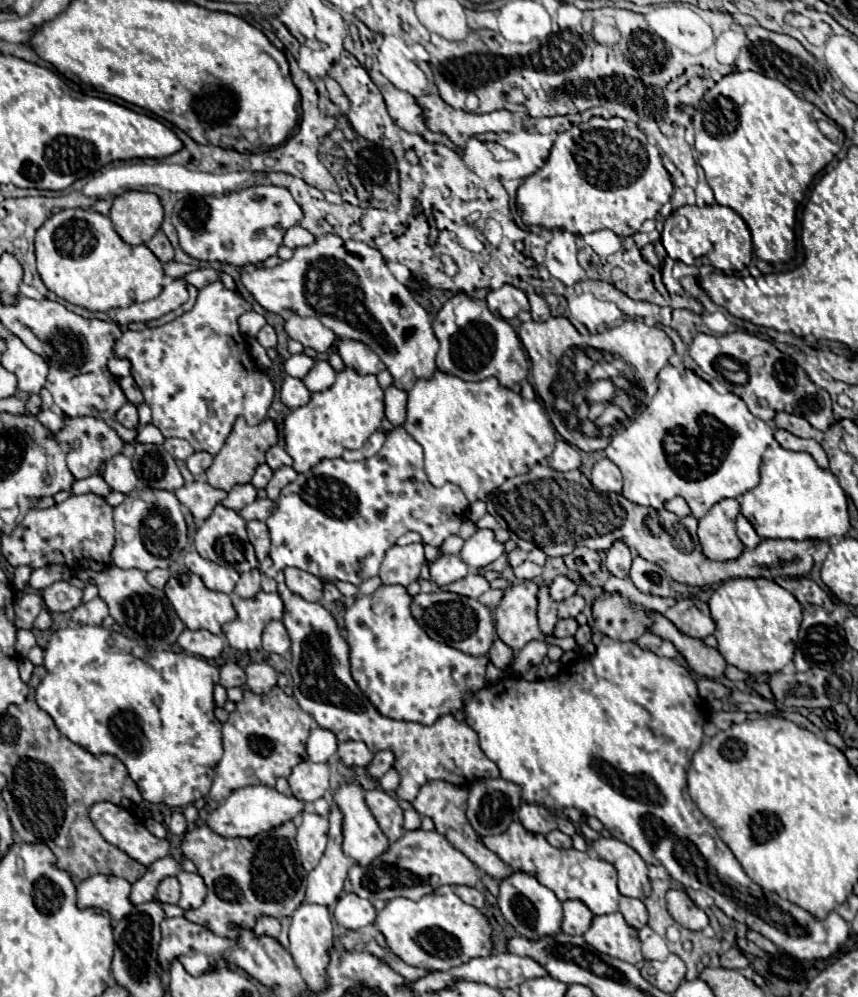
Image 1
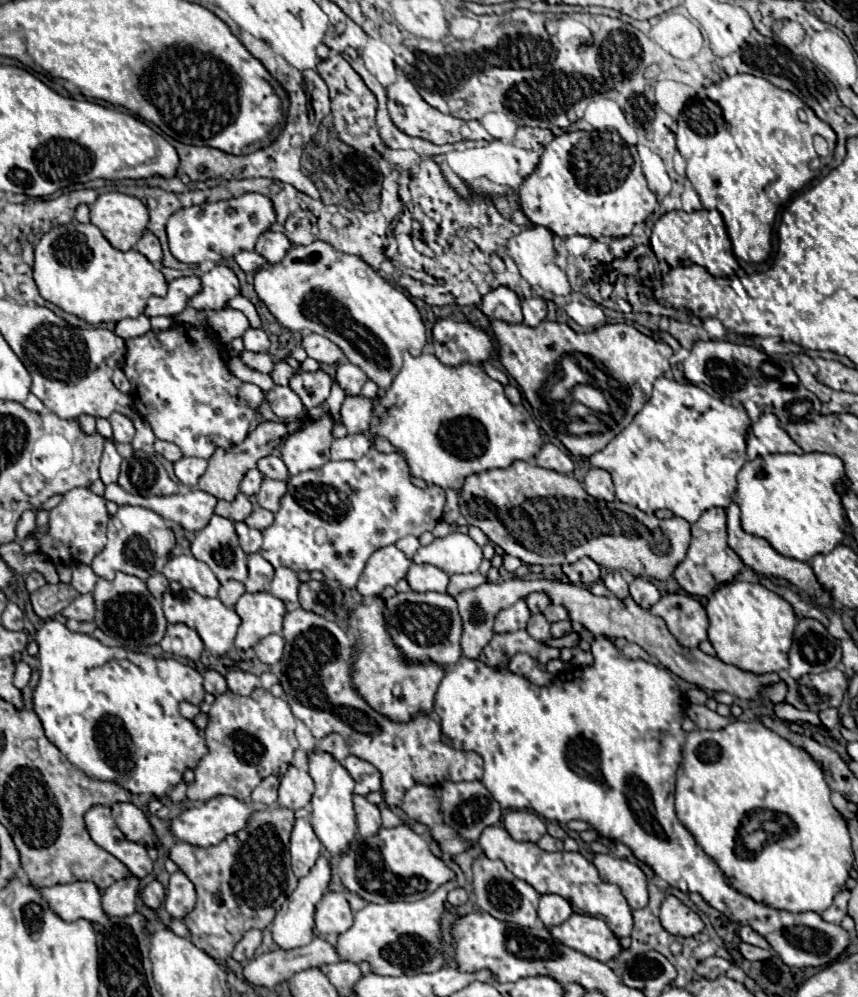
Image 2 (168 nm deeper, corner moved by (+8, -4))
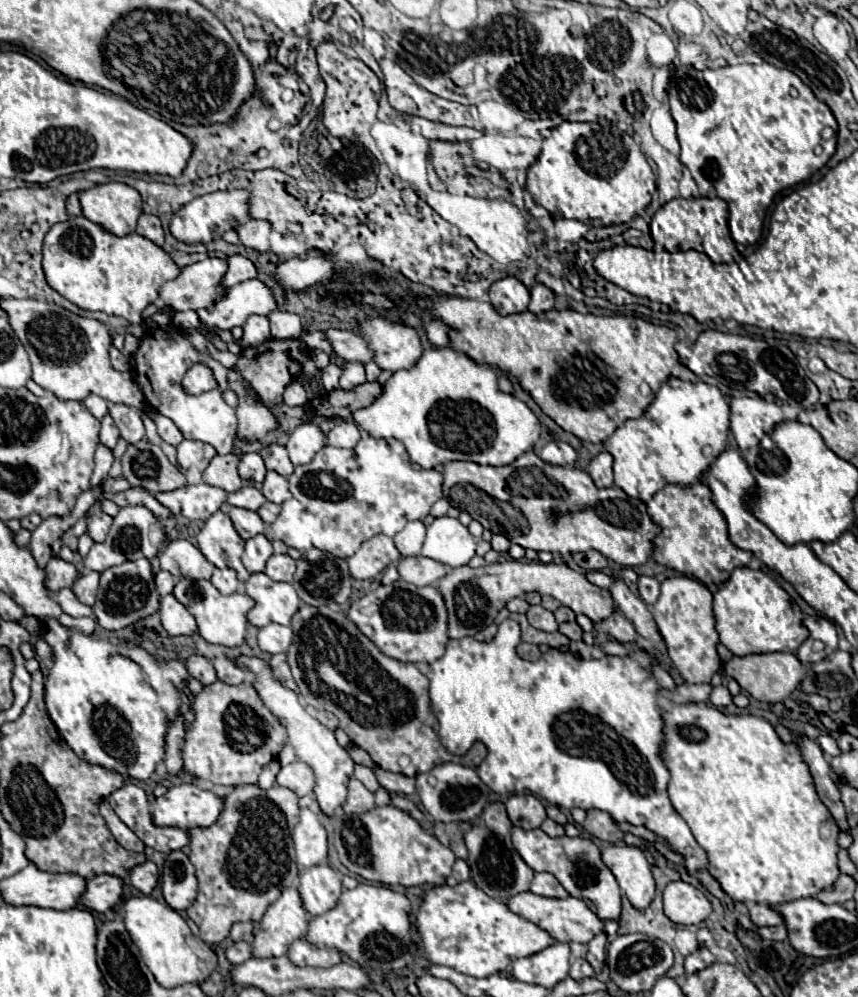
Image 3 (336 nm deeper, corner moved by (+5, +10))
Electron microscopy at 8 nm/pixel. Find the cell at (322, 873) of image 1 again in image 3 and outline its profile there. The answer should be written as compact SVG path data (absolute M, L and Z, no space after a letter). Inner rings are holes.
M297 888L283 890L281 898L273 902L263 920L261 928L255 934L253 956L255 958L271 958L283 956L293 946L295 940L305 938L307 934L309 914L303 910L303 900L299 898Z

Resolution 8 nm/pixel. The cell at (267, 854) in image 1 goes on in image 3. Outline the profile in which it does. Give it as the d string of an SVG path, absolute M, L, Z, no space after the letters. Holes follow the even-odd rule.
M255 784L237 786L227 798L219 820L209 828L187 830L189 836L189 860L197 870L199 894L197 900L187 908L187 916L199 926L199 936L209 944L221 944L235 922L259 922L265 910L281 896L281 892L293 884L293 876L299 874L295 862L295 848L291 832L299 822L297 794L275 784L269 790L261 790Z

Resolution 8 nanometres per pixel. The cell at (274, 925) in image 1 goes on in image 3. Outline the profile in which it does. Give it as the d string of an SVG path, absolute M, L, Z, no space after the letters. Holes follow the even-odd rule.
M237 922L231 928L231 936L233 942L243 942L243 940L251 940L253 938L253 922Z

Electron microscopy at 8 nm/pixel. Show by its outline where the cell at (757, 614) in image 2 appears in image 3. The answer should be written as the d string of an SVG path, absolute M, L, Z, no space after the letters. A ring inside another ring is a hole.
M735 568L727 582L713 594L713 614L717 622L719 640L735 656L769 654L769 652L797 652L807 638L803 628L803 612L791 596L765 572L751 568Z

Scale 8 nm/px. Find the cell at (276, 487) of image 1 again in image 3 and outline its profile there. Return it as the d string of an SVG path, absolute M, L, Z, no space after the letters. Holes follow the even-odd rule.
M267 472L265 476L265 482L263 482L263 488L261 488L263 496L275 504L281 504L285 502L287 498L291 498L291 492L289 492L289 482L287 478L283 478L281 474L275 474L275 472Z

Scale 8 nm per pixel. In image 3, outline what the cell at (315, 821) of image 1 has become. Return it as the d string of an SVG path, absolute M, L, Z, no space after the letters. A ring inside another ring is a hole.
M301 808L301 820L293 830L293 842L301 868L327 860L327 832L309 808Z

